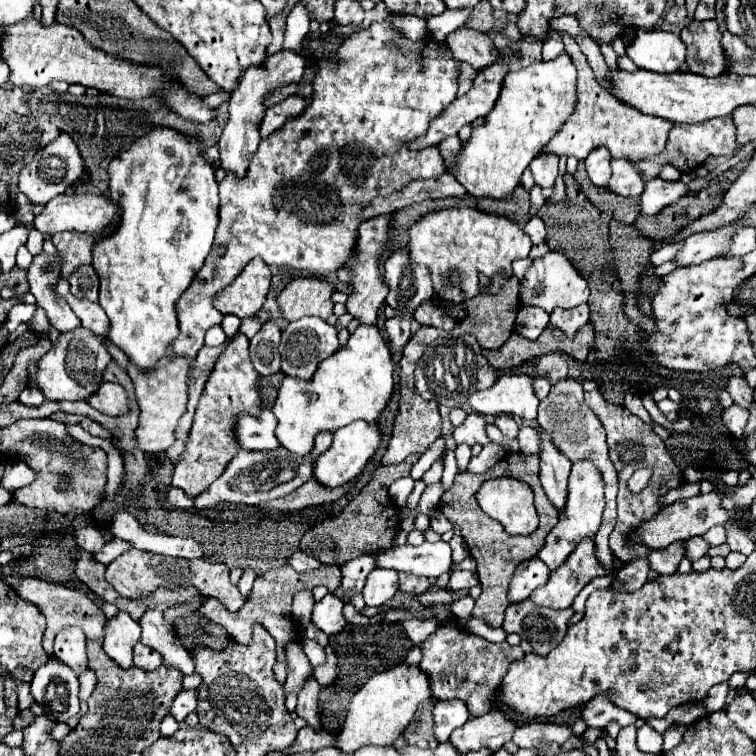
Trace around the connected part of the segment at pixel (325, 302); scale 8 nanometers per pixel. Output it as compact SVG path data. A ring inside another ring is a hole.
M295 278L277 296L277 306L287 322L303 316L329 318L333 314L333 292L335 286L323 278Z

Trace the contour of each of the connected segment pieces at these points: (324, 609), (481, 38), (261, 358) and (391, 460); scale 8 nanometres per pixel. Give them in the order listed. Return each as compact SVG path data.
M327 594L323 600L315 602L311 618L325 634L337 634L347 624L343 618L343 600L335 594Z
M459 28L445 38L447 46L453 50L455 60L469 62L475 70L483 70L487 64L491 64L493 58L493 40L485 32L477 32L475 28Z
M265 322L261 330L251 338L251 362L259 376L271 376L281 370L281 358L277 354L281 330L273 322Z
M419 326L419 330L413 334L413 340L403 350L403 358L399 362L399 366L401 366L401 370L399 370L399 378L401 378L401 382L399 382L401 402L399 402L399 410L395 414L393 434L391 434L387 452L381 458L383 466L399 464L407 456L411 456L411 454L415 454L415 456L425 454L429 450L429 446L441 436L441 416L437 412L437 404L431 404L431 402L427 402L427 400L423 400L423 398L417 396L417 392L415 392L415 378L413 378L413 370L415 370L417 360L421 358L421 354L429 346L429 342L435 340L435 330L437 330L435 326Z

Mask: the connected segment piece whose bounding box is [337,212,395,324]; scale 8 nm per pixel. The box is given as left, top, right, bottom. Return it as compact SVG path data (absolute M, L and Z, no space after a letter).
M381 214L375 218L369 218L359 228L359 264L351 264L351 268L343 268L343 272L337 272L339 282L345 282L351 286L351 294L347 300L347 312L351 312L355 318L359 318L363 324L375 324L377 322L377 310L385 304L389 286L379 274L379 264L389 254L389 240L391 240L391 222L395 214Z

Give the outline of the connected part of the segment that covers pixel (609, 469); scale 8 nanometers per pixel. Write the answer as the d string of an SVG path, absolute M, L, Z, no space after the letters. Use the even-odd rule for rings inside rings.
M567 378L557 382L549 396L545 396L539 404L539 416L537 416L539 426L549 434L551 442L557 446L557 450L569 458L569 462L581 462L581 460L591 460L605 482L605 498L607 498L607 506L605 506L605 514L603 514L603 524L599 528L599 536L595 536L595 554L599 564L609 570L615 562L613 550L609 548L609 534L615 528L617 522L617 510L615 510L615 496L617 496L617 472L613 468L613 462L609 458L609 450L607 450L607 442L605 442L605 430L599 422L599 418L593 416L591 408L585 404L583 400L583 386L581 382Z

